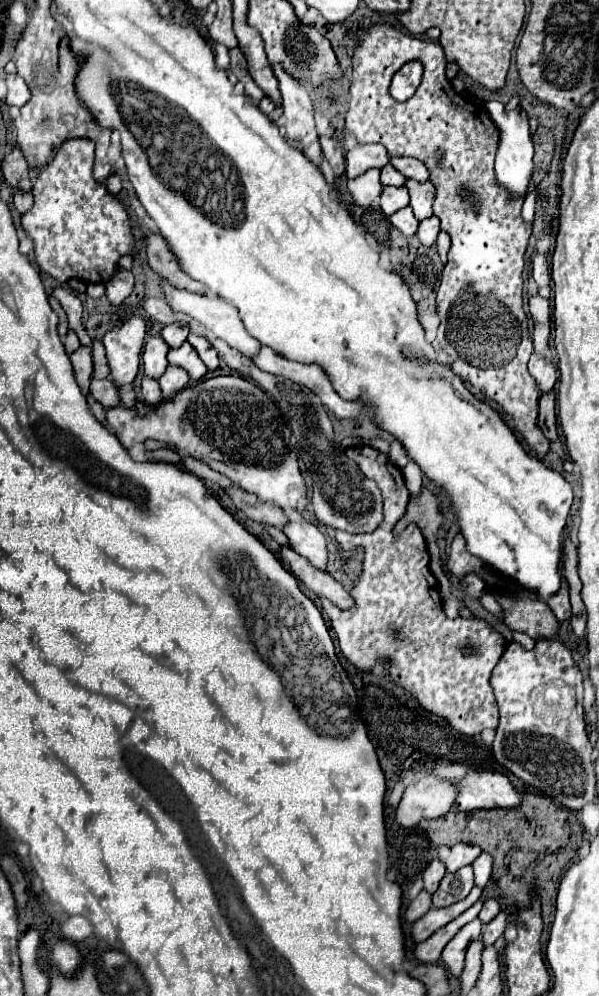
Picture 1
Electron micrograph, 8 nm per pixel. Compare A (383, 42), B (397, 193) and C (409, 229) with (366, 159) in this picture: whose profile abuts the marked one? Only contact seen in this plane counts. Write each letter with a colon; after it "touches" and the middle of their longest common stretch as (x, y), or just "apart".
A: touches (376, 143)
B: apart
C: apart

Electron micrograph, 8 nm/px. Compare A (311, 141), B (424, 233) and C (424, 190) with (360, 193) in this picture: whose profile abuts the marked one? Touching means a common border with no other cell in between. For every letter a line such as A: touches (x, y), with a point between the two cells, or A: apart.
A: apart
B: apart
C: apart

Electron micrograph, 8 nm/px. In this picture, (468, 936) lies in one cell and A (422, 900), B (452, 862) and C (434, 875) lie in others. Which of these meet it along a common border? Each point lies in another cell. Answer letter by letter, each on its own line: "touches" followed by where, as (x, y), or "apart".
A: apart
B: apart
C: apart

